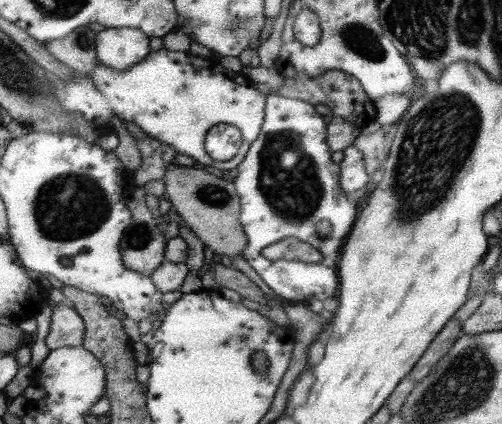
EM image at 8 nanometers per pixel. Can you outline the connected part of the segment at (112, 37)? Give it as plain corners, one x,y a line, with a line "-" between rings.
108,28
97,32
95,51
100,63
125,71
146,58
150,38
137,28

